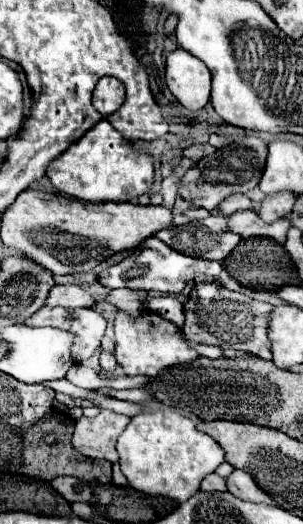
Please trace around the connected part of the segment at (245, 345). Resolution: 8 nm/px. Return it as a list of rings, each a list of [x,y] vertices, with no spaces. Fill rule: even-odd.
[[[217,282],[197,284],[191,290],[187,304],[183,306],[185,310],[183,334],[197,344],[233,348],[263,360],[271,360],[273,352],[269,342],[269,314],[273,312],[273,308],[275,308],[273,304],[253,300],[241,292],[227,290]]]

